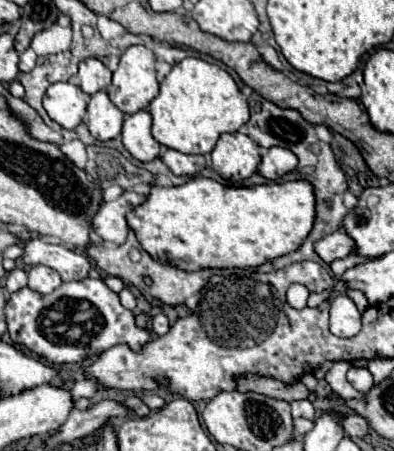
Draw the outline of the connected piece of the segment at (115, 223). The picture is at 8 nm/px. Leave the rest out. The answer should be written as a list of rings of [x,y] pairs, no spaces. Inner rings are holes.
[[[122,193],[116,201],[102,203],[102,207],[96,211],[96,215],[90,221],[92,231],[102,241],[112,241],[116,245],[122,245],[126,241],[126,235],[128,235],[126,213],[132,211],[142,201],[144,201],[144,195]]]

